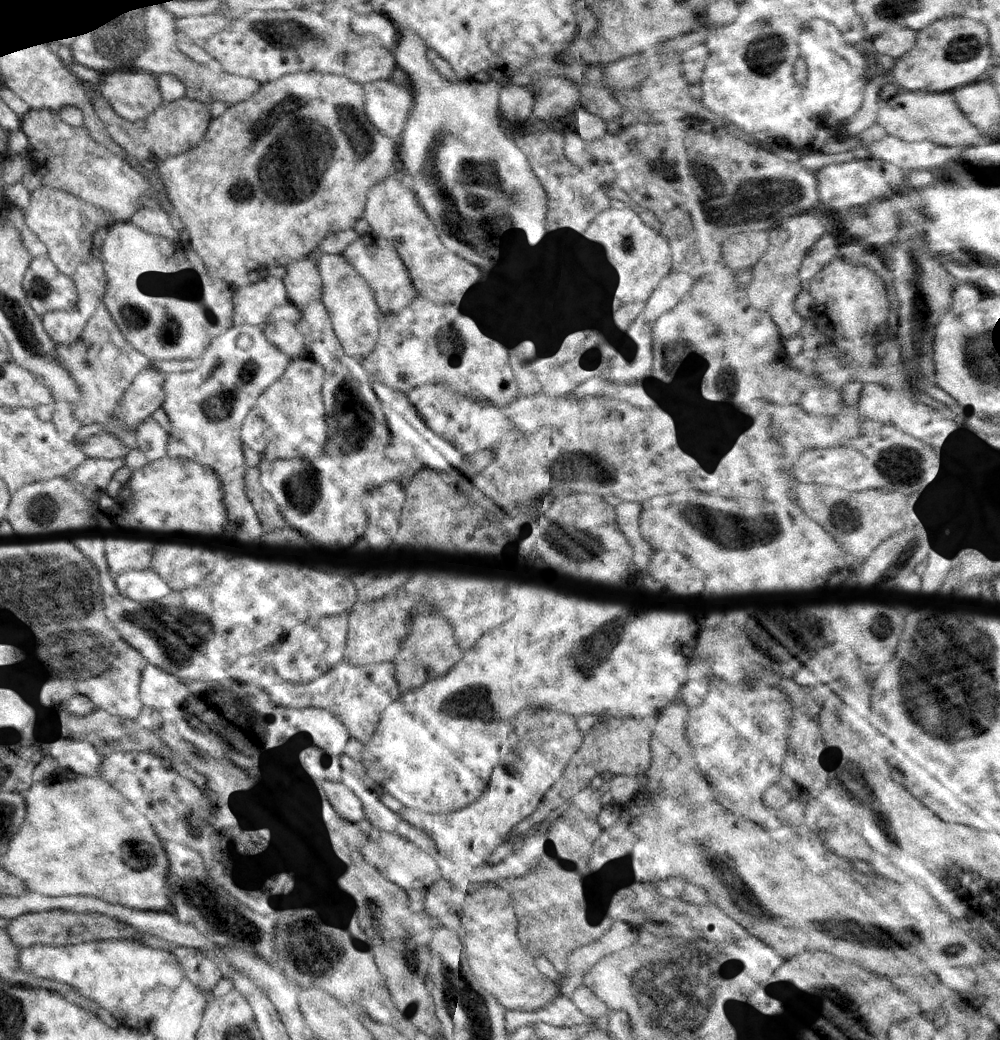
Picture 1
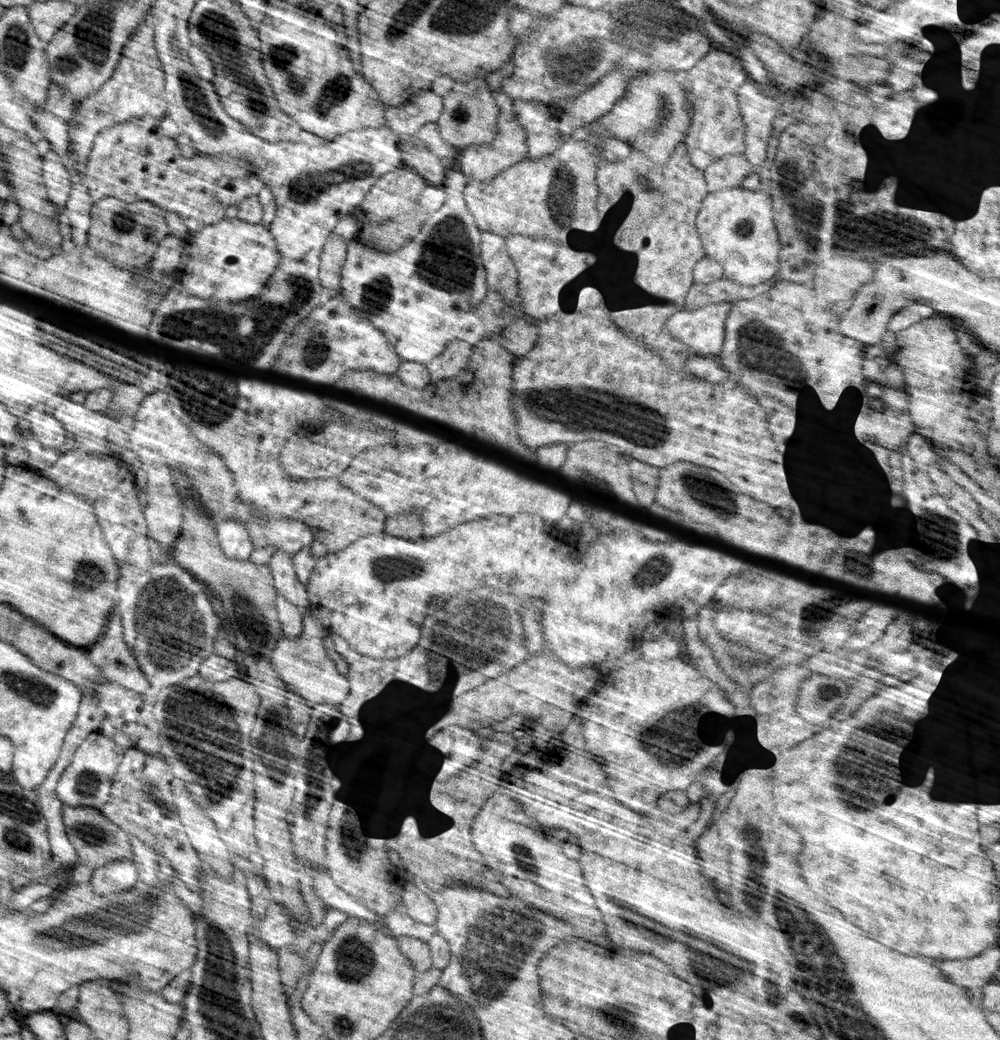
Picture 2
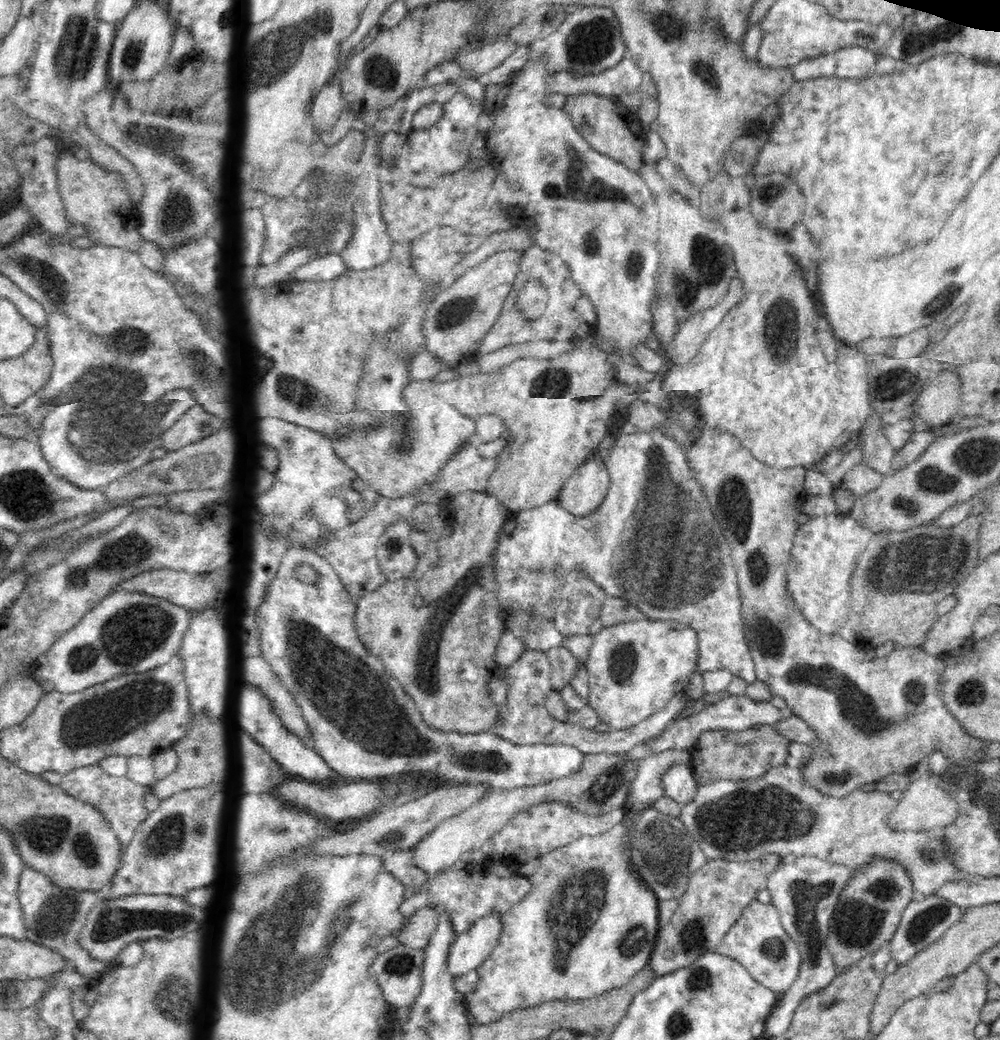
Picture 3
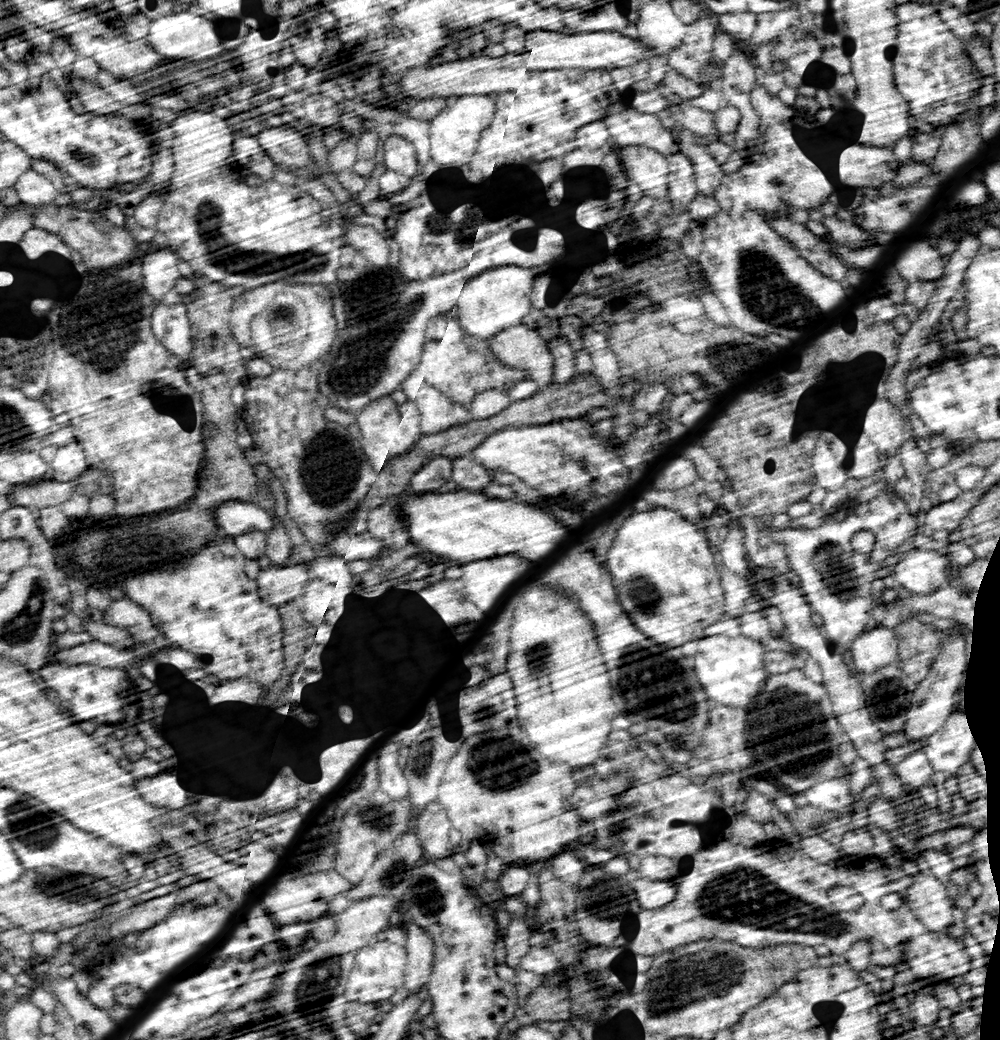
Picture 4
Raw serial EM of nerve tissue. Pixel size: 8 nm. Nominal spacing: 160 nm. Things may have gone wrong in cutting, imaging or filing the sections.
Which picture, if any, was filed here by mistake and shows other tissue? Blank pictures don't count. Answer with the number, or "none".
4

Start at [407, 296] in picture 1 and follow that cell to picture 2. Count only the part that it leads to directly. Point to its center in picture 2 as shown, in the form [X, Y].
[543, 127]

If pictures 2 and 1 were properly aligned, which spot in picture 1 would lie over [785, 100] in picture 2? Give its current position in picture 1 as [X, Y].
[610, 112]

